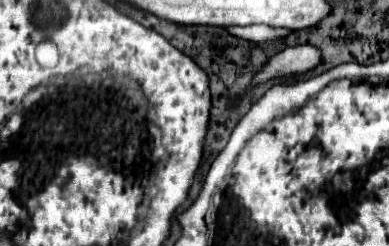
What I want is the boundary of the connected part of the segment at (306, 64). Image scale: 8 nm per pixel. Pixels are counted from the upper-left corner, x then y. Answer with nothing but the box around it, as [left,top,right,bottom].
[252,46,320,84]

